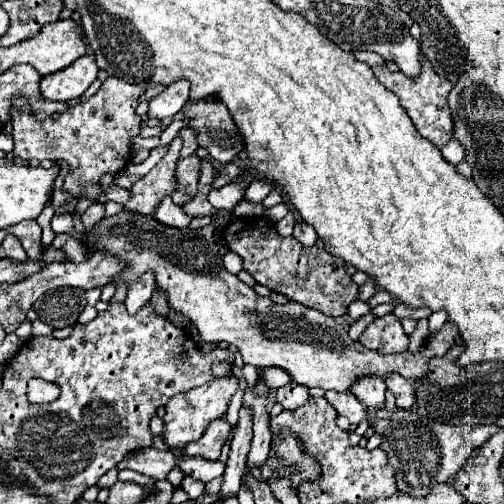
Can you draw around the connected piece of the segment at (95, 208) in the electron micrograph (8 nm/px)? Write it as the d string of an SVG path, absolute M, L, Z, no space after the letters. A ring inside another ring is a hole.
M93 204L87 208L87 212L81 216L81 222L85 224L85 228L91 228L97 220L101 220L105 216L105 204Z

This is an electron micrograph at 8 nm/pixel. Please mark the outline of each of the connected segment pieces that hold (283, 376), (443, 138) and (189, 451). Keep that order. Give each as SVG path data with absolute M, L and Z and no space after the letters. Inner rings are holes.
M265 368L263 378L267 380L269 388L281 388L287 382L291 382L291 376L287 372L279 372L279 368Z
M355 50L353 54L355 54L357 60L367 62L371 66L373 74L377 76L377 80L381 80L393 94L397 94L401 106L407 110L409 118L413 120L415 128L423 134L423 138L431 140L439 148L451 140L451 136L453 136L453 120L451 120L449 106L447 106L447 94L451 90L451 82L445 80L445 78L441 78L439 74L435 74L435 70L427 62L427 58L423 58L423 76L419 76L419 80L407 80L401 72L389 72L385 68L385 60L381 56L373 54L373 52Z
M215 420L201 440L185 446L185 456L203 456L207 460L219 460L221 448L229 436L231 424L227 420Z

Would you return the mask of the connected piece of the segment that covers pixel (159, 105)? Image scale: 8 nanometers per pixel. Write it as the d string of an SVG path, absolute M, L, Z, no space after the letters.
M177 80L149 102L149 118L173 118L189 98L189 82Z

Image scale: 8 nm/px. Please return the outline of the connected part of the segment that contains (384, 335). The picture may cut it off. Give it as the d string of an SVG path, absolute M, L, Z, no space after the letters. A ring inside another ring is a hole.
M387 314L383 318L375 318L359 336L359 342L369 348L369 350L377 350L381 354L397 354L397 352L405 352L409 338L403 332L403 326L399 322L399 318L395 318L393 314Z

